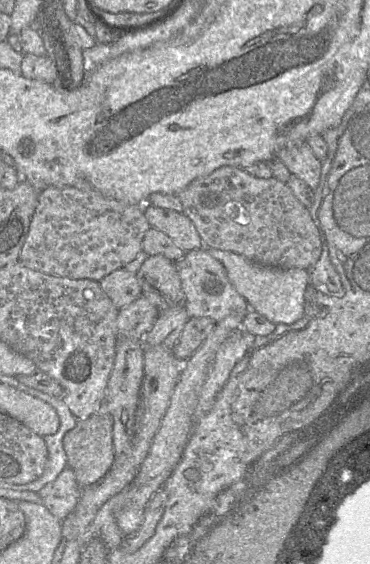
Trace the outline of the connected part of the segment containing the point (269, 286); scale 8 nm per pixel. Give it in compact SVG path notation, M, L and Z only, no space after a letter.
M212 248L207 250L225 267L230 282L247 301L250 309L258 312L274 324L292 324L304 316L305 292L309 285L307 269L263 266L231 251Z

